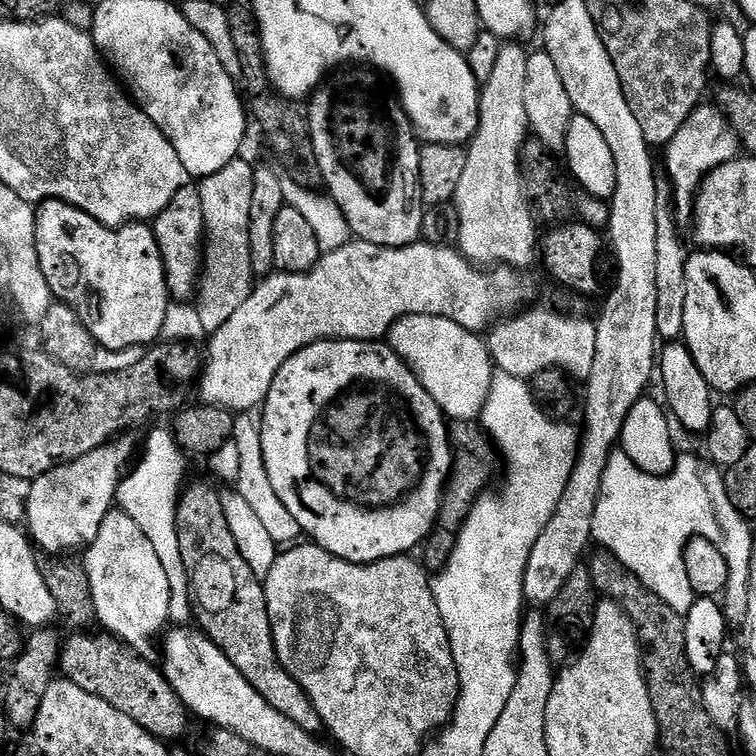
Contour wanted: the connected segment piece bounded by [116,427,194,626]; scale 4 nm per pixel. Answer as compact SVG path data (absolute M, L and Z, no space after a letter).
M167 427L155 428L151 429L153 432L144 444L144 457L141 458L140 465L138 460L135 467L121 480L116 491L116 504L119 511L125 512L127 516L134 518L134 522L138 522L138 530L142 530L146 538L150 538L150 546L154 546L154 551L162 561L166 578L170 582L171 623L176 626L188 626L193 623L194 617L188 598L188 575L184 569L182 554L178 550L176 508L180 505L180 493L186 484L184 471L187 470L189 461Z

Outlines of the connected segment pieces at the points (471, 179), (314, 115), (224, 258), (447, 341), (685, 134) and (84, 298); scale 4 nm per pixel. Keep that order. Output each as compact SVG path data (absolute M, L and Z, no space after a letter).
M520 42L505 43L497 51L496 62L494 70L490 72L487 79L482 82L480 89L480 126L476 131L475 136L472 137L470 143L467 145L466 151L468 157L466 158L466 167L462 169L462 182L458 182L458 190L454 197L454 207L458 218L460 219L460 235L458 237L458 251L460 255L465 256L469 262L476 266L507 266L512 270L525 270L532 263L537 263L538 260L538 236L536 240L536 231L538 225L533 220L530 210L526 206L526 198L524 197L524 186L520 179L520 154L524 150L524 142L529 139L530 129L528 126L528 119L526 118L526 62L528 61L530 52L529 49L524 49L525 46Z
M353 72L353 76L321 83L307 101L306 123L316 165L327 195L342 210L355 239L405 248L421 239L426 211L420 199L422 144L399 99L376 81L377 73Z
M237 158L222 166L222 170L203 177L198 184L204 215L204 263L194 305L208 334L226 326L238 306L250 298L254 287L248 227L255 173L253 165L248 165L244 158Z
M414 314L404 316L386 337L388 347L410 366L410 370L426 386L426 394L438 402L449 421L475 421L483 413L494 375L488 345L477 333L450 322L450 318Z
M715 106L695 108L686 122L674 134L674 138L663 149L664 168L668 171L666 180L672 185L672 204L676 222L680 226L691 225L696 211L696 194L703 182L718 166L737 159L741 155L740 140L734 130L728 127L720 109Z
M45 200L36 208L36 245L53 297L75 310L100 348L152 346L161 339L170 297L162 254L147 223L107 228L66 202Z

